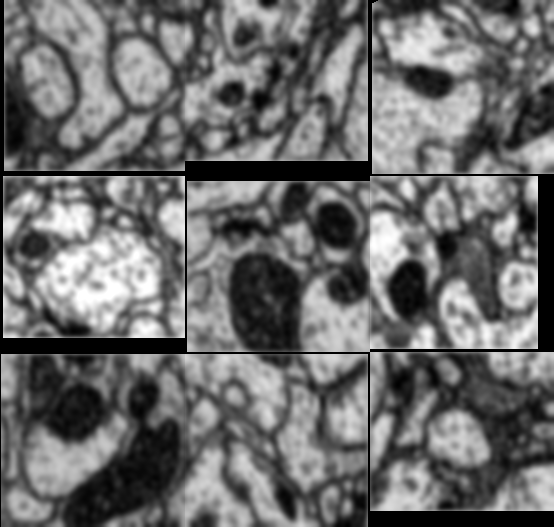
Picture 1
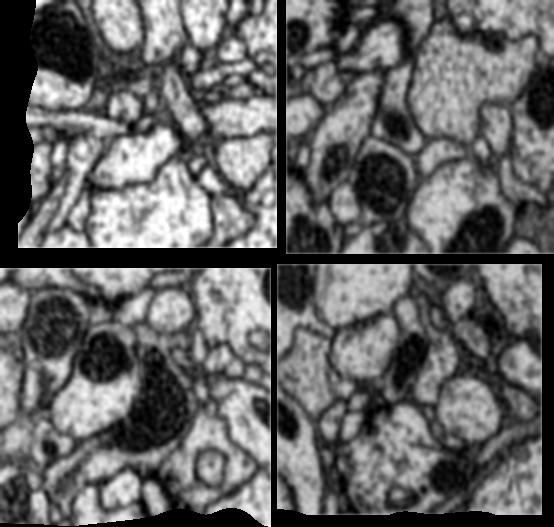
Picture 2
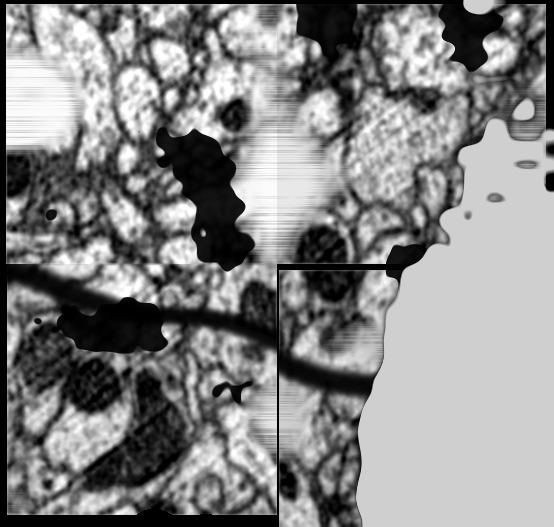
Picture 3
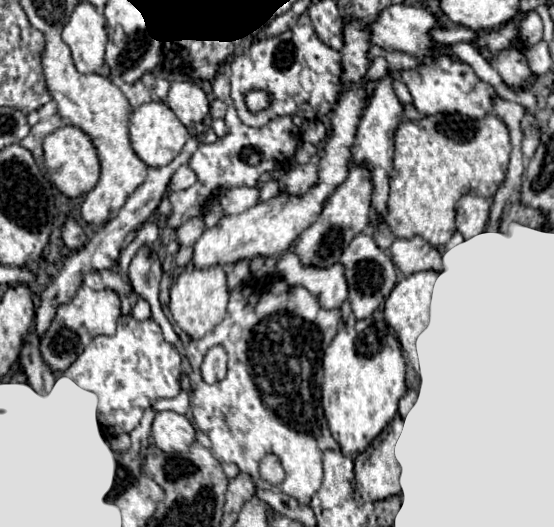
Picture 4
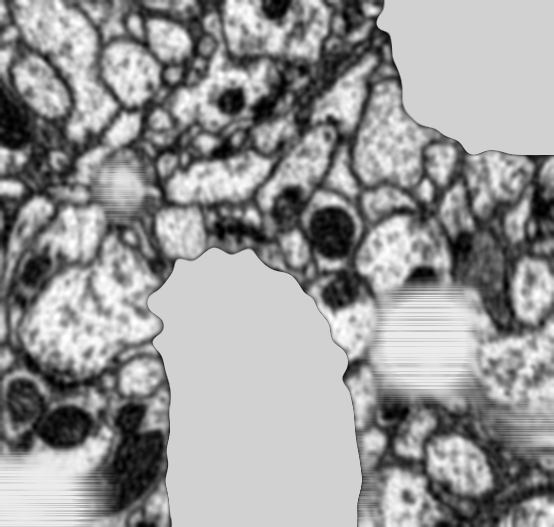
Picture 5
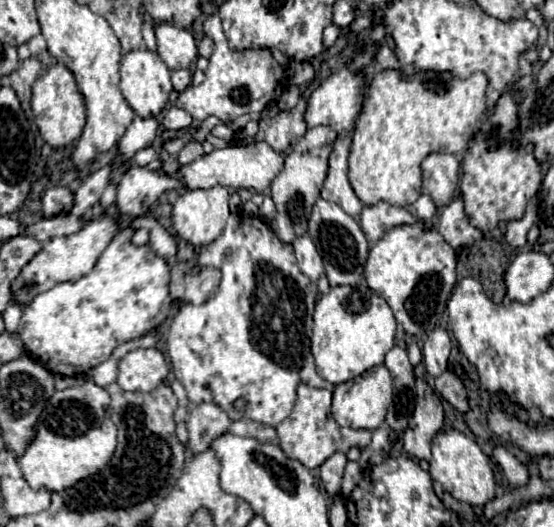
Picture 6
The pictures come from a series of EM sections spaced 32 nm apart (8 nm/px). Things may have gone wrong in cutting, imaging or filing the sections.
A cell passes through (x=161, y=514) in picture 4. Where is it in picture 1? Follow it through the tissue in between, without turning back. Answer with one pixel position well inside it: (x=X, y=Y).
(x=155, y=455)

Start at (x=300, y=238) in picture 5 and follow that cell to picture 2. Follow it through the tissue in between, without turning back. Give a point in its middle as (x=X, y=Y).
(x=345, y=204)

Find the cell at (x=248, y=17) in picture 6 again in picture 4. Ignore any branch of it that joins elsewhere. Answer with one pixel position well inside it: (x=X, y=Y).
(x=301, y=76)

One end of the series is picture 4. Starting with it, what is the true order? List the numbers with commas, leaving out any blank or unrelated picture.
4, 1, 5, 6, 3, 2

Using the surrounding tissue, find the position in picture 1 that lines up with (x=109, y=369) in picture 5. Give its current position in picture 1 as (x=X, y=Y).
(x=120, y=325)

